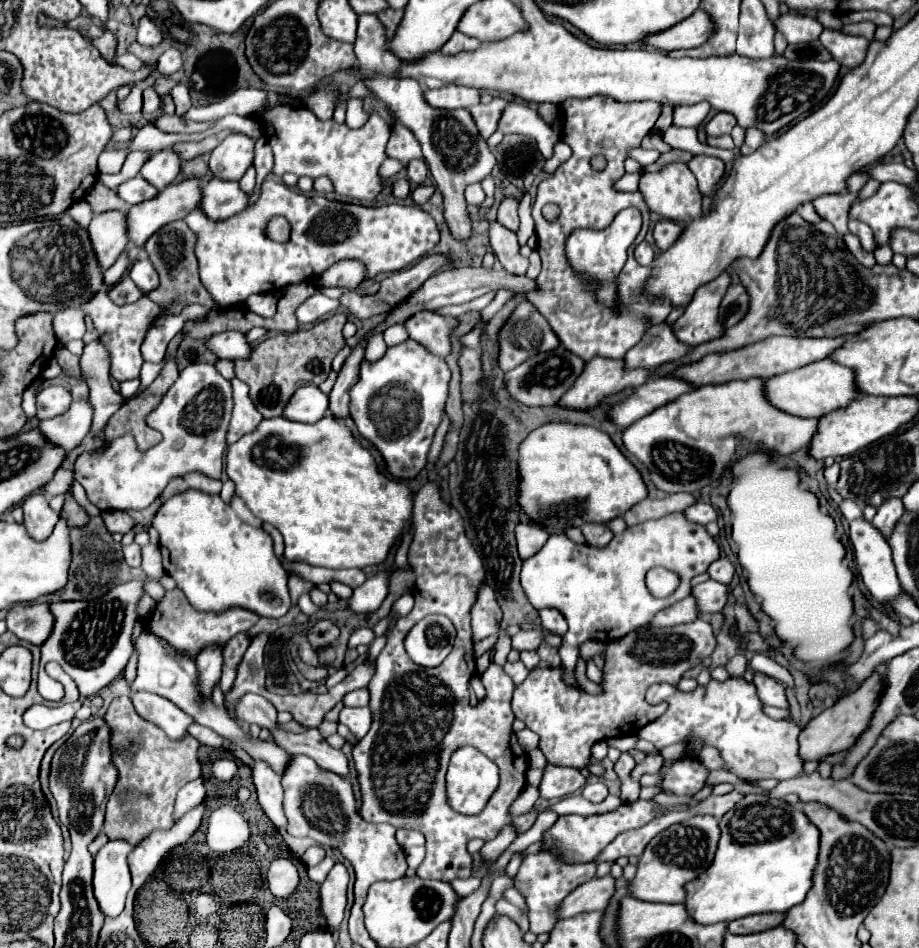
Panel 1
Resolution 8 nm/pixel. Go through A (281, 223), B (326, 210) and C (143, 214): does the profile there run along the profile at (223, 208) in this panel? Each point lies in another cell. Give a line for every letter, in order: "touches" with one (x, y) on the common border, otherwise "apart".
A: apart
B: touches (215, 219)
C: touches (202, 190)

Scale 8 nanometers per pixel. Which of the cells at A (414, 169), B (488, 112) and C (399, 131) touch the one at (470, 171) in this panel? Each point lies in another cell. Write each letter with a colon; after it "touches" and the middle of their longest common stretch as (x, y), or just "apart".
A: touches (426, 166)
B: touches (475, 124)
C: touches (413, 135)

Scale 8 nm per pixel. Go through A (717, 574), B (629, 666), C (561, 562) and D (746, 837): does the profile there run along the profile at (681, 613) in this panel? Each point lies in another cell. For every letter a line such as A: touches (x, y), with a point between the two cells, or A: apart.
A: apart
B: touches (674, 624)
C: touches (668, 607)
D: apart

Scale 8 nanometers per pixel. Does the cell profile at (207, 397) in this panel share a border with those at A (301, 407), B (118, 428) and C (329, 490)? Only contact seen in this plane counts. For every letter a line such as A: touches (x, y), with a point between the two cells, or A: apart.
A: apart
B: touches (147, 424)
C: touches (224, 455)

